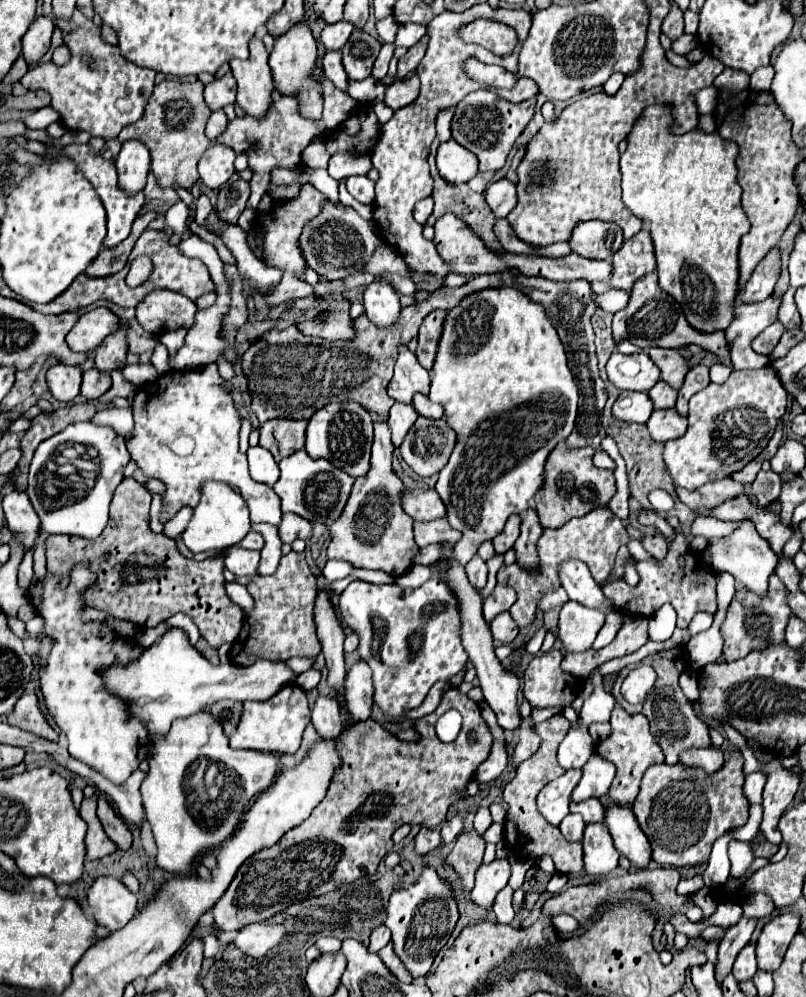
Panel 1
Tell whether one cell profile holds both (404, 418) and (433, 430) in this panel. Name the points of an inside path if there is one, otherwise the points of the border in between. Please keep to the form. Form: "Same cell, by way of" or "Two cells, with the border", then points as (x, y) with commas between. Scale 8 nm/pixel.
Two cells, with the border (399, 448), (402, 444), (402, 441), (404, 441), (404, 439), (406, 438), (406, 433), (409, 433), (410, 427), (414, 425), (416, 419), (419, 416)

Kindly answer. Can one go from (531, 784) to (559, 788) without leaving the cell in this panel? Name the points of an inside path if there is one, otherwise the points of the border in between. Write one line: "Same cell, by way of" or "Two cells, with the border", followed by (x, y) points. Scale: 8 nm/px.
Two cells, with the border (559, 826), (548, 823), (546, 818), (538, 811), (537, 796), (550, 781), (561, 777), (565, 770)

